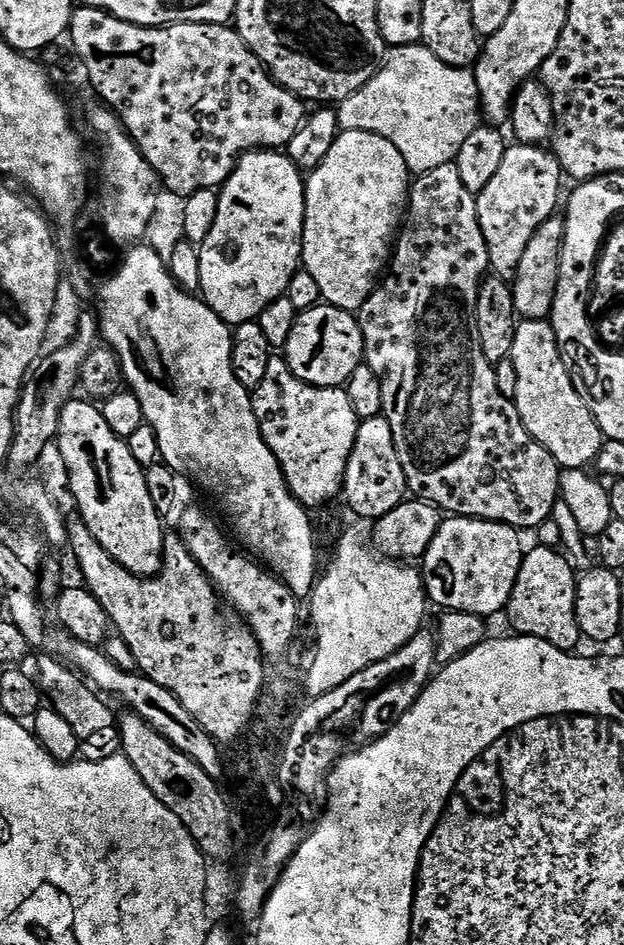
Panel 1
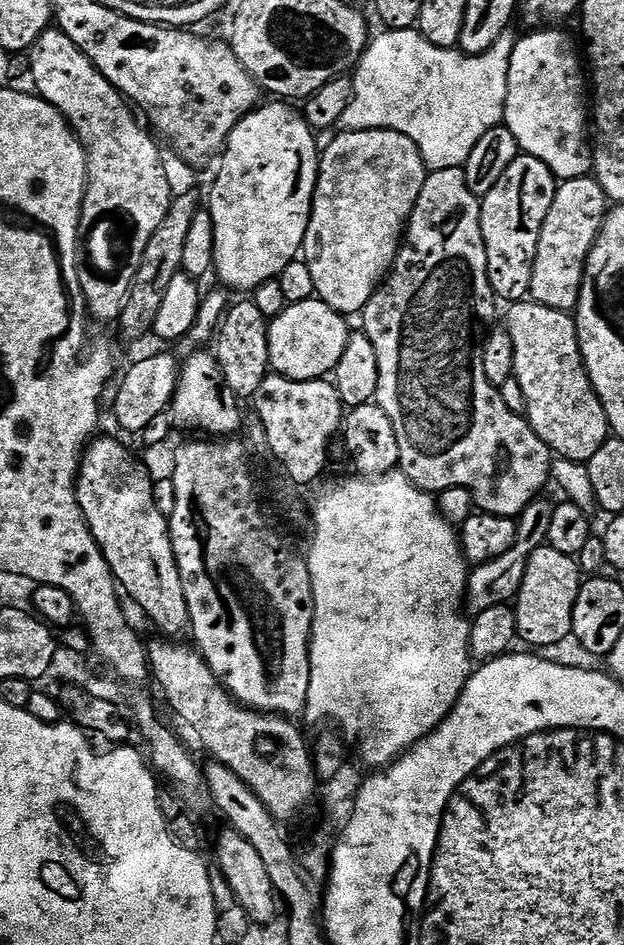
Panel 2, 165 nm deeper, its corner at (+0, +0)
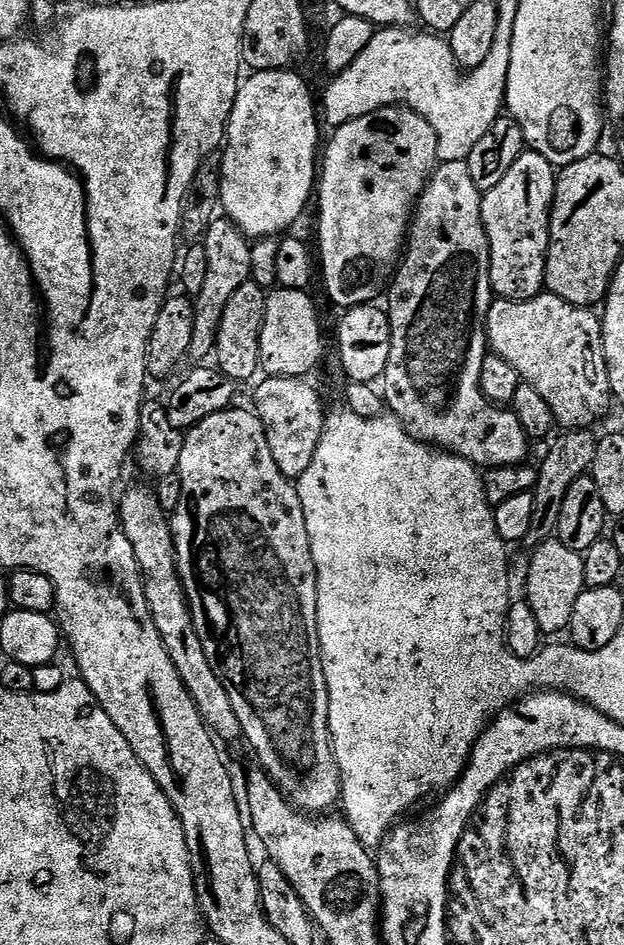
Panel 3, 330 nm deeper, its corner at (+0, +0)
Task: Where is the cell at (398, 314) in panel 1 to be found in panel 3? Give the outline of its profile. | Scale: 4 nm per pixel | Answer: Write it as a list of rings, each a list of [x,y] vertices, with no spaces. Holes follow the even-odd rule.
[[[467,160],[443,162],[429,176],[428,183],[424,185],[424,193],[416,201],[414,215],[410,221],[406,237],[406,247],[403,249],[402,259],[390,281],[390,287],[386,292],[387,296],[386,311],[390,334],[392,335],[390,338],[390,362],[386,362],[386,370],[382,377],[382,385],[384,384],[384,388],[382,387],[382,399],[387,411],[395,416],[400,421],[400,425],[416,440],[420,440],[424,444],[431,444],[433,448],[452,452],[456,456],[466,458],[481,470],[525,463],[529,459],[528,444],[530,445],[530,437],[522,430],[522,422],[518,422],[516,415],[507,407],[491,404],[480,389],[482,362],[489,351],[486,325],[494,293],[490,282],[490,242],[482,222],[482,193],[476,189],[474,182],[470,178]]]

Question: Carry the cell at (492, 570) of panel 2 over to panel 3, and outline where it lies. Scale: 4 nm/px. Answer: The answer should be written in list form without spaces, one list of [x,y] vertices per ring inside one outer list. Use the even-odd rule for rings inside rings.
[[[569,429],[551,441],[552,446],[537,467],[536,482],[532,491],[534,516],[531,518],[530,533],[524,541],[527,547],[535,548],[555,535],[566,492],[578,477],[585,475],[592,467],[597,441],[597,437],[592,434],[587,429]]]

